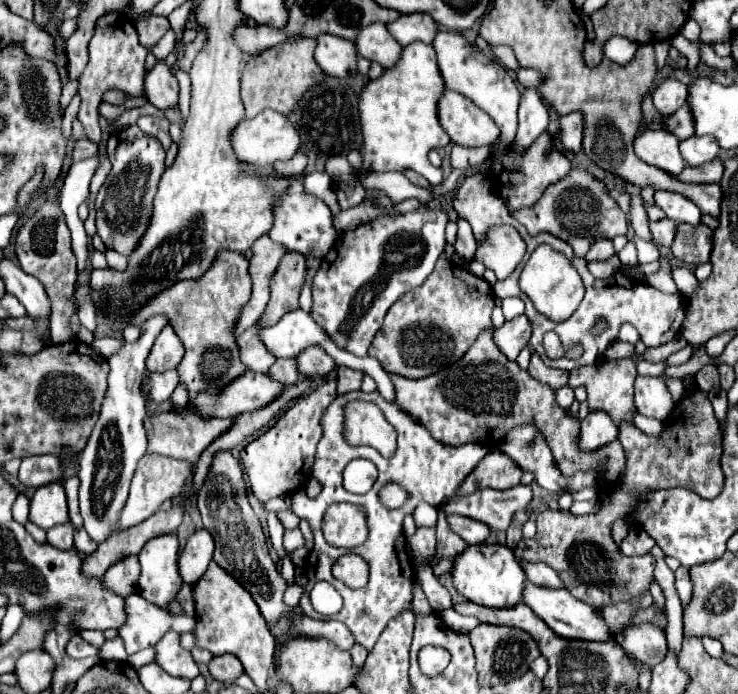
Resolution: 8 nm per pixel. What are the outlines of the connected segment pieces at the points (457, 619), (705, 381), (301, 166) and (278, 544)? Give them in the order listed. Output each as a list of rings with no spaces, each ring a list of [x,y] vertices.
[[[452,607],[441,610],[438,612],[439,616],[445,625],[453,629],[456,632],[467,632],[469,633],[475,627],[480,624],[480,621],[475,617],[467,617],[458,614]]]
[[[705,366],[701,368],[701,372],[695,374],[695,382],[703,388],[703,390],[713,390],[719,386],[719,374],[717,374],[717,366]]]
[[[297,152],[291,160],[283,162],[279,160],[279,166],[277,166],[277,172],[283,172],[283,174],[301,174],[307,166],[307,156],[303,152]]]
[[[269,512],[267,514],[267,522],[269,522],[269,538],[271,544],[275,546],[279,558],[283,558],[283,534],[285,534],[285,526],[281,526],[277,512]]]

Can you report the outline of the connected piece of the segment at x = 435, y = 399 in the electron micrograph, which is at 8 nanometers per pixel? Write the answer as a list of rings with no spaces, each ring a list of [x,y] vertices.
[[[493,328],[481,332],[481,336],[459,362],[433,376],[411,380],[391,374],[399,406],[409,416],[413,416],[413,420],[423,424],[435,436],[435,440],[449,446],[461,446],[471,440],[481,440],[483,444],[497,444],[501,442],[501,436],[509,432],[509,428],[535,422],[537,426],[541,426],[541,432],[545,432],[545,438],[553,448],[553,456],[557,456],[557,462],[567,474],[573,474],[577,468],[597,468],[597,464],[609,460],[609,476],[613,476],[613,480],[623,480],[625,454],[621,442],[613,440],[605,448],[601,446],[591,452],[581,450],[581,422],[577,418],[579,402],[575,400],[569,408],[561,408],[555,400],[553,388],[531,378],[529,372],[521,370],[517,362],[509,362],[495,344],[493,334]]]

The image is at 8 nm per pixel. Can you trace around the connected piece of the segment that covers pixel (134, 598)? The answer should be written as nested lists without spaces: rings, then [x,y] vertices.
[[[139,594],[125,596],[125,622],[117,628],[125,642],[127,654],[155,646],[161,636],[173,628],[175,632],[193,632],[195,620],[187,614],[169,614],[155,604],[145,602]]]

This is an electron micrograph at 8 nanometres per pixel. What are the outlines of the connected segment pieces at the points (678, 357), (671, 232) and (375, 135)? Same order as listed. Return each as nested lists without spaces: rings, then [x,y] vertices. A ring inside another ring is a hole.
[[[687,346],[687,348],[685,348],[685,350],[681,350],[681,352],[675,352],[675,354],[673,354],[673,356],[671,356],[671,358],[667,358],[667,360],[665,360],[665,369],[663,371],[663,373],[660,375],[661,378],[664,378],[664,374],[667,368],[669,368],[669,366],[679,366],[679,364],[685,364],[685,360],[687,360],[687,354],[691,354],[691,346]]]
[[[663,218],[659,222],[651,222],[649,224],[649,230],[651,230],[651,236],[653,236],[653,242],[657,246],[671,246],[673,242],[673,236],[675,236],[675,222],[669,220],[669,218]]]
[[[413,42],[403,46],[395,66],[387,68],[377,80],[369,80],[359,92],[359,122],[363,134],[363,146],[359,148],[363,164],[359,172],[401,172],[409,168],[423,174],[429,184],[441,184],[441,168],[431,166],[427,158],[431,148],[449,144],[449,136],[443,132],[435,112],[445,88],[435,62],[433,46]]]

